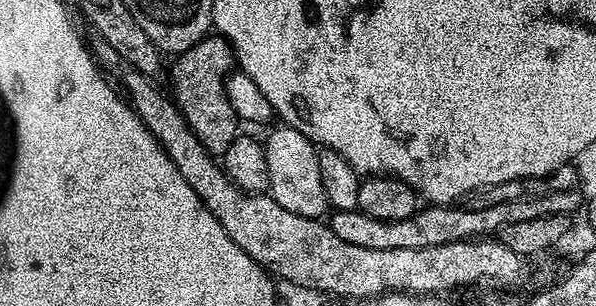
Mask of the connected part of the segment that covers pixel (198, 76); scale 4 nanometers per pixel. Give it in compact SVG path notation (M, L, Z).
M210 33L195 45L176 56L169 79L173 82L171 98L183 113L187 125L199 137L199 141L214 157L224 156L225 150L239 134L239 118L228 99L225 81L235 67L233 47L222 35Z

